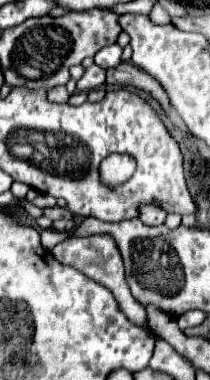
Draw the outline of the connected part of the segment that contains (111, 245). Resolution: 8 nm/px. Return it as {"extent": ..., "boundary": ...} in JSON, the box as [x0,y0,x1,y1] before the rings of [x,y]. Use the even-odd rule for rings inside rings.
{"extent":[52,234,148,328],"boundary":[[[97,234],[88,237],[76,237],[72,235],[70,238],[60,242],[60,244],[56,244],[56,246],[52,248],[52,254],[54,254],[54,258],[56,258],[58,262],[76,268],[76,270],[80,270],[82,274],[86,274],[88,278],[92,278],[94,282],[106,286],[106,288],[114,294],[114,298],[116,298],[116,302],[118,302],[122,314],[124,314],[132,324],[148,328],[148,324],[146,324],[146,322],[148,322],[146,310],[144,310],[144,306],[140,306],[140,304],[132,298],[132,294],[130,294],[130,288],[128,288],[128,284],[126,284],[126,280],[124,280],[122,258],[120,258],[120,252],[118,252],[118,248],[111,236],[108,236],[108,234]]]}

